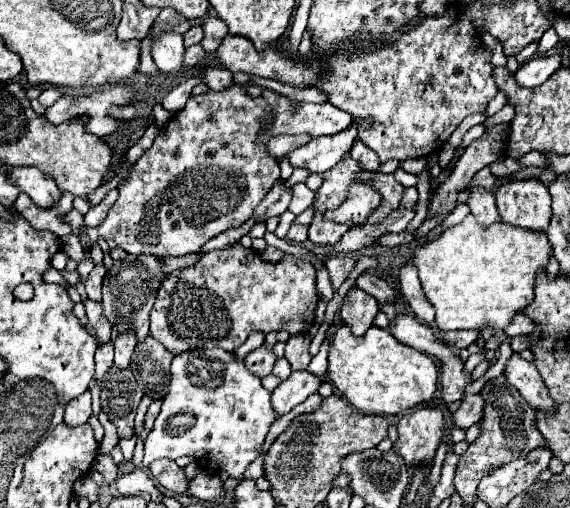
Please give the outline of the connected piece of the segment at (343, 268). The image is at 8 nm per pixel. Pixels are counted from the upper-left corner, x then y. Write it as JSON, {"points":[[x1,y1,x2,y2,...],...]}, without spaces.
{"points":[[341,254,341,256,327,258,327,270,329,270,329,276,331,276,333,288,339,288,345,282,345,278,353,270,353,266,355,266,355,260,351,256]]}

